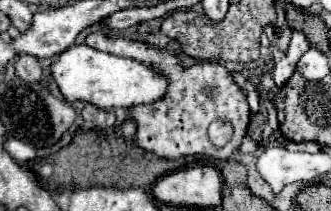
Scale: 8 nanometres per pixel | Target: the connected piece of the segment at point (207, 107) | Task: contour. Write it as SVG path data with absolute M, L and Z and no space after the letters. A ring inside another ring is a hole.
M101 30L94 31L86 38L86 44L90 48L134 58L142 62L144 66L150 66L156 74L164 76L168 80L166 94L152 102L152 104L140 104L128 108L130 118L136 122L136 144L148 152L154 152L160 158L178 160L182 156L198 156L198 158L220 158L228 160L234 150L242 144L242 138L246 136L248 122L250 122L250 106L246 102L246 94L240 90L240 86L234 80L234 74L220 62L206 60L192 64L190 68L184 68L180 64L180 56L156 46L150 46L140 40L126 40L126 38L108 38ZM216 118L230 120L234 126L234 138L222 148L214 150L212 142L208 140L208 124Z

